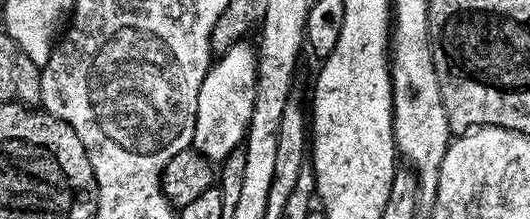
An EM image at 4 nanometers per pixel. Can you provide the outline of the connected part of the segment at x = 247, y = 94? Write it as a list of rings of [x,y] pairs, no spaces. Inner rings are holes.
[[[238,42],[227,49],[210,66],[197,100],[196,127],[191,148],[212,163],[220,163],[245,140],[255,101],[258,58],[255,48]]]

